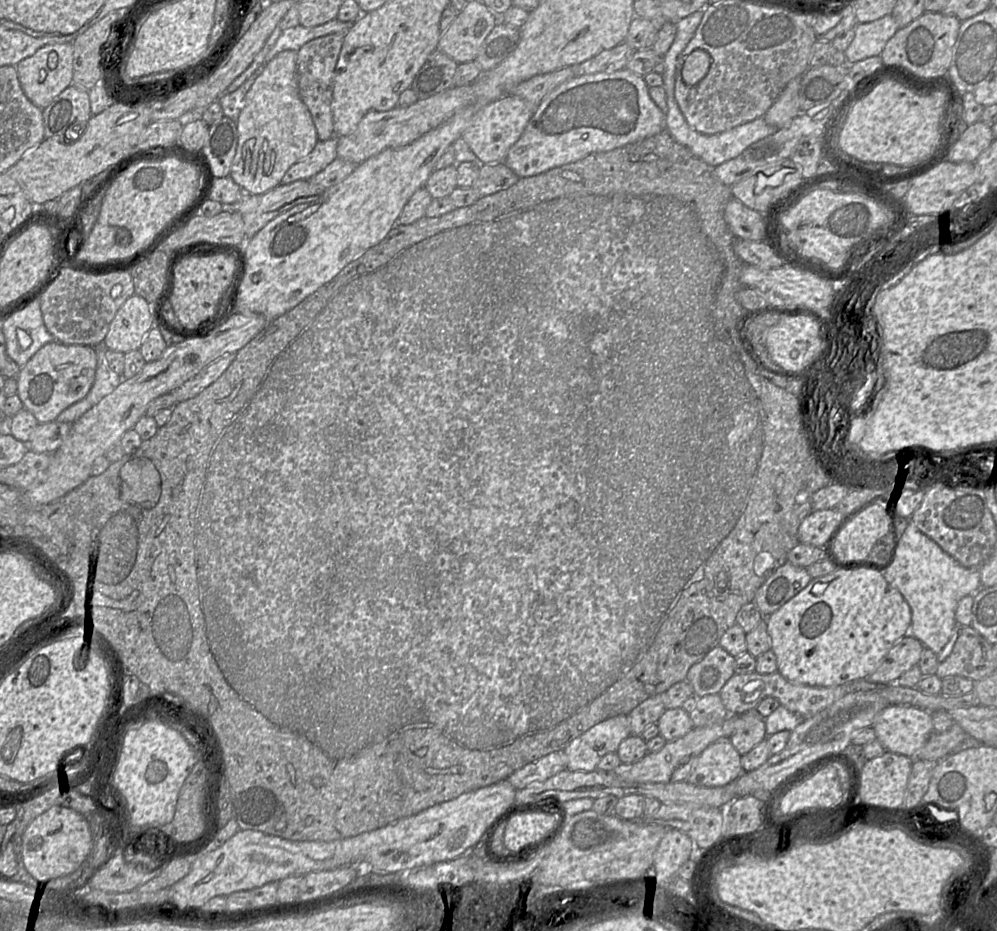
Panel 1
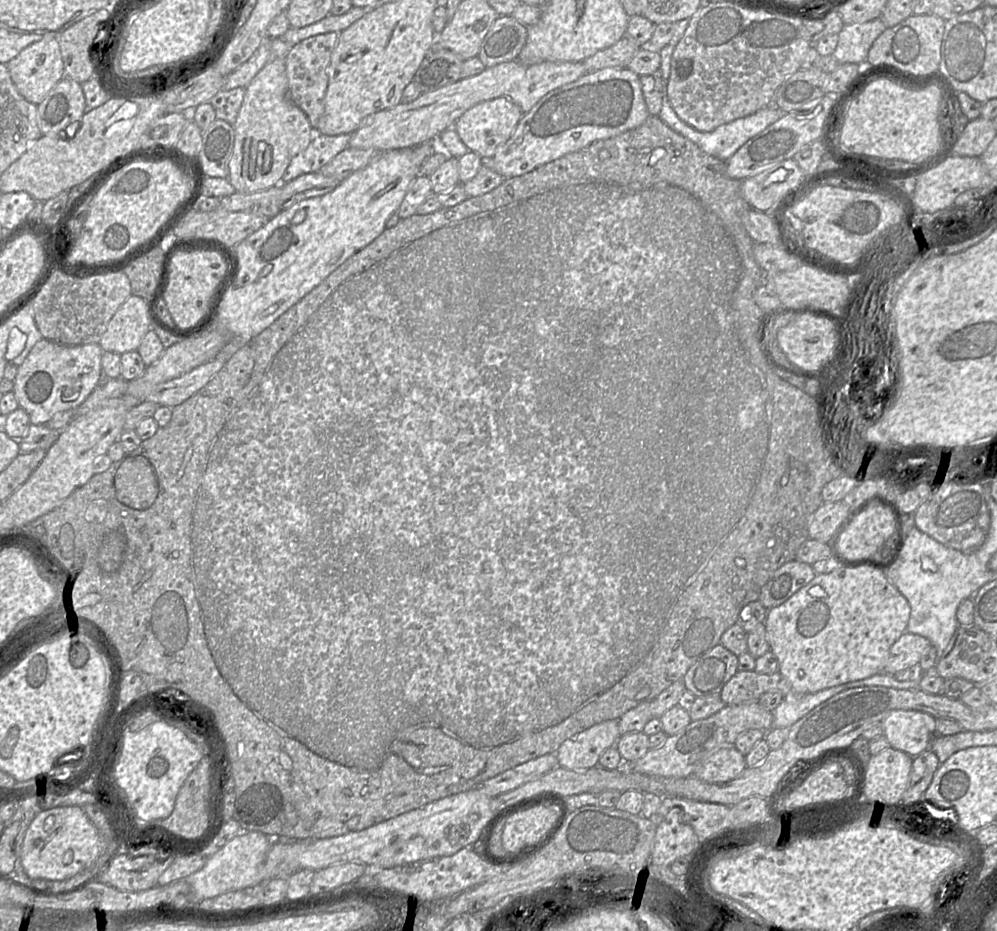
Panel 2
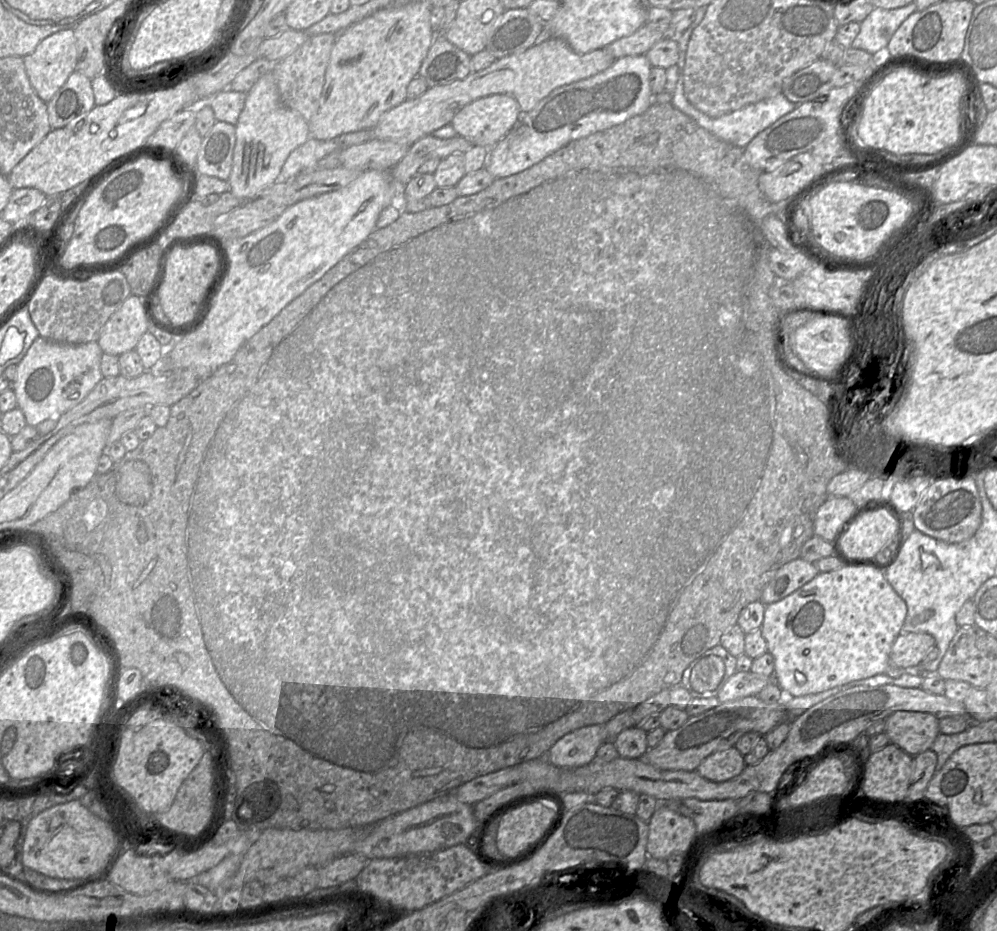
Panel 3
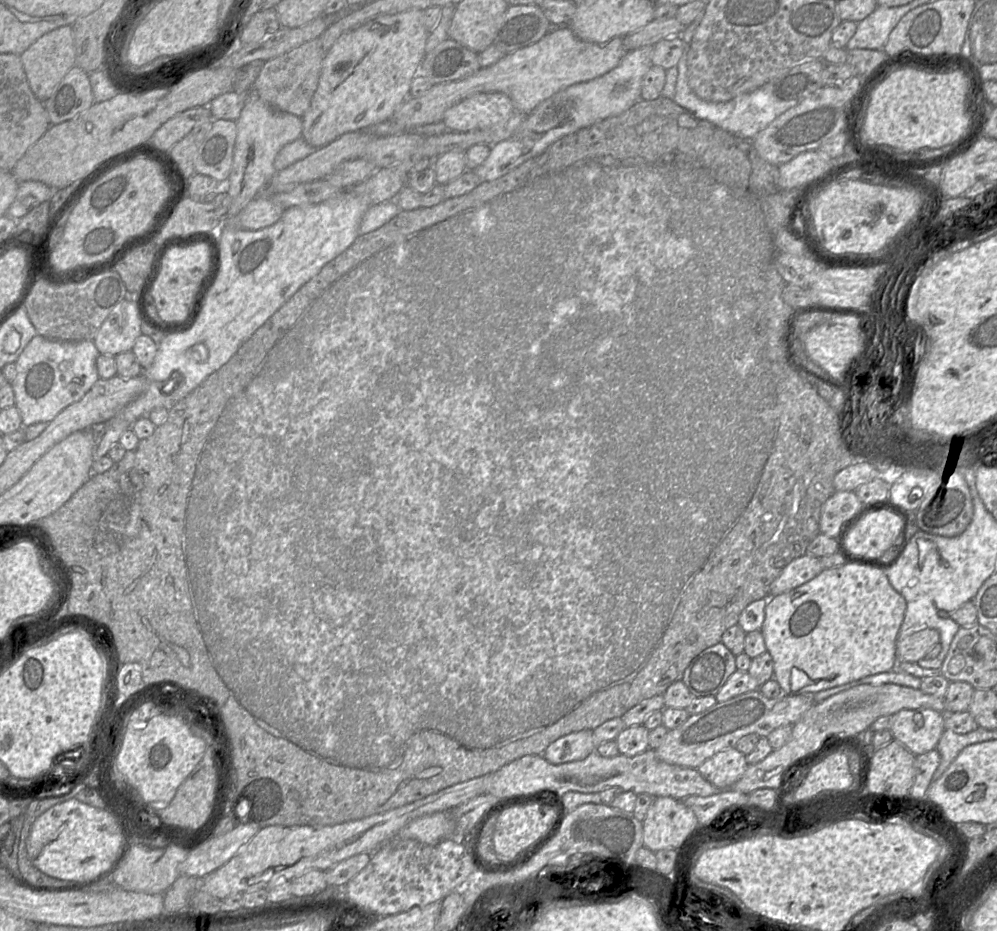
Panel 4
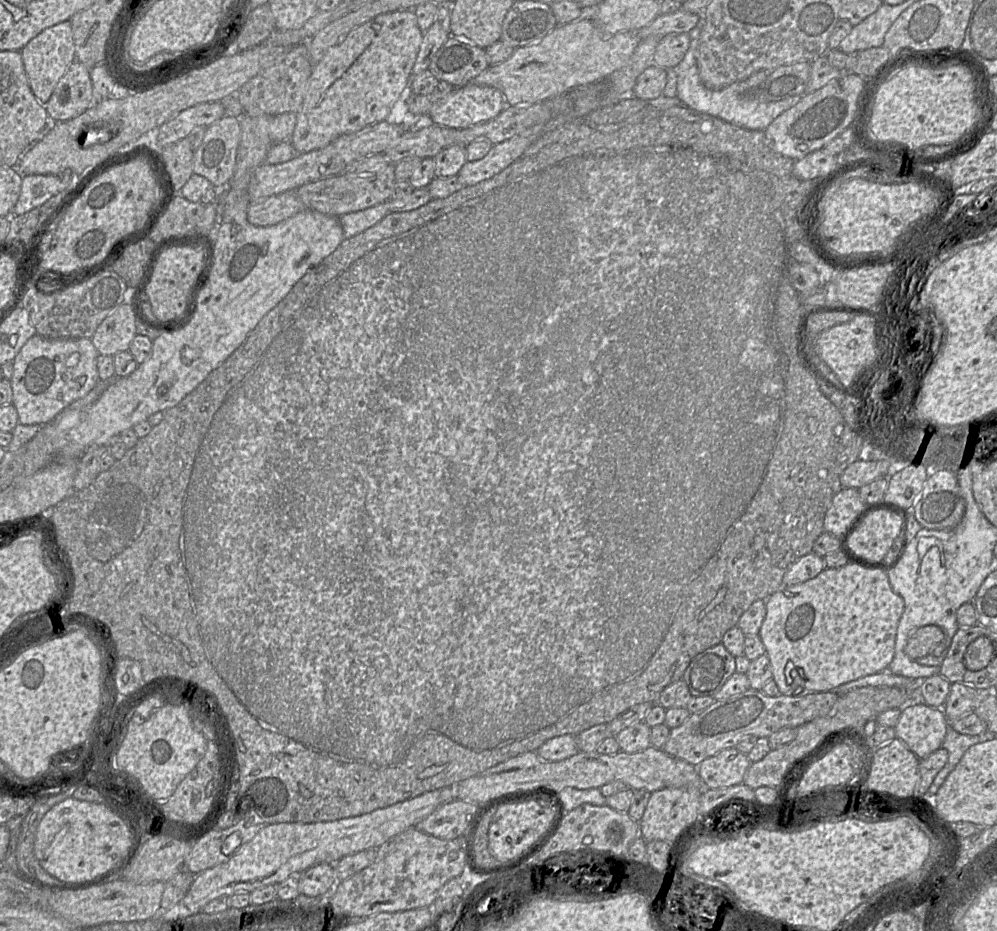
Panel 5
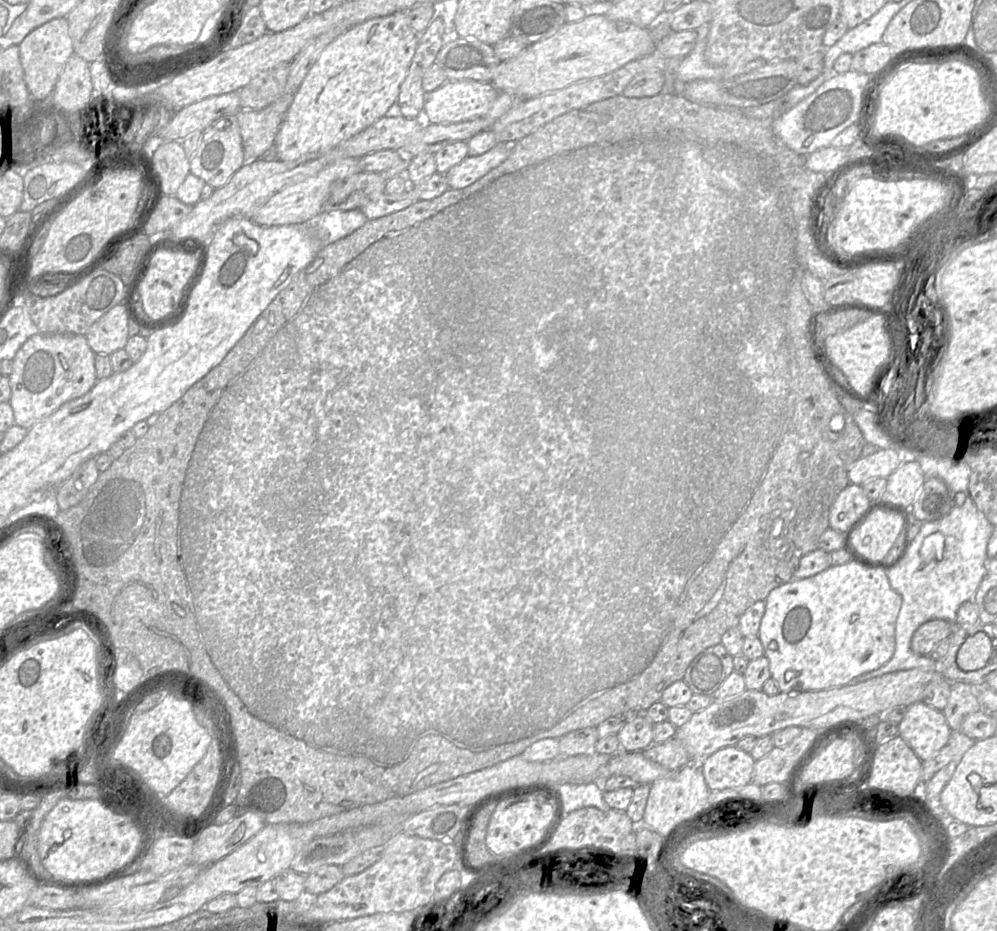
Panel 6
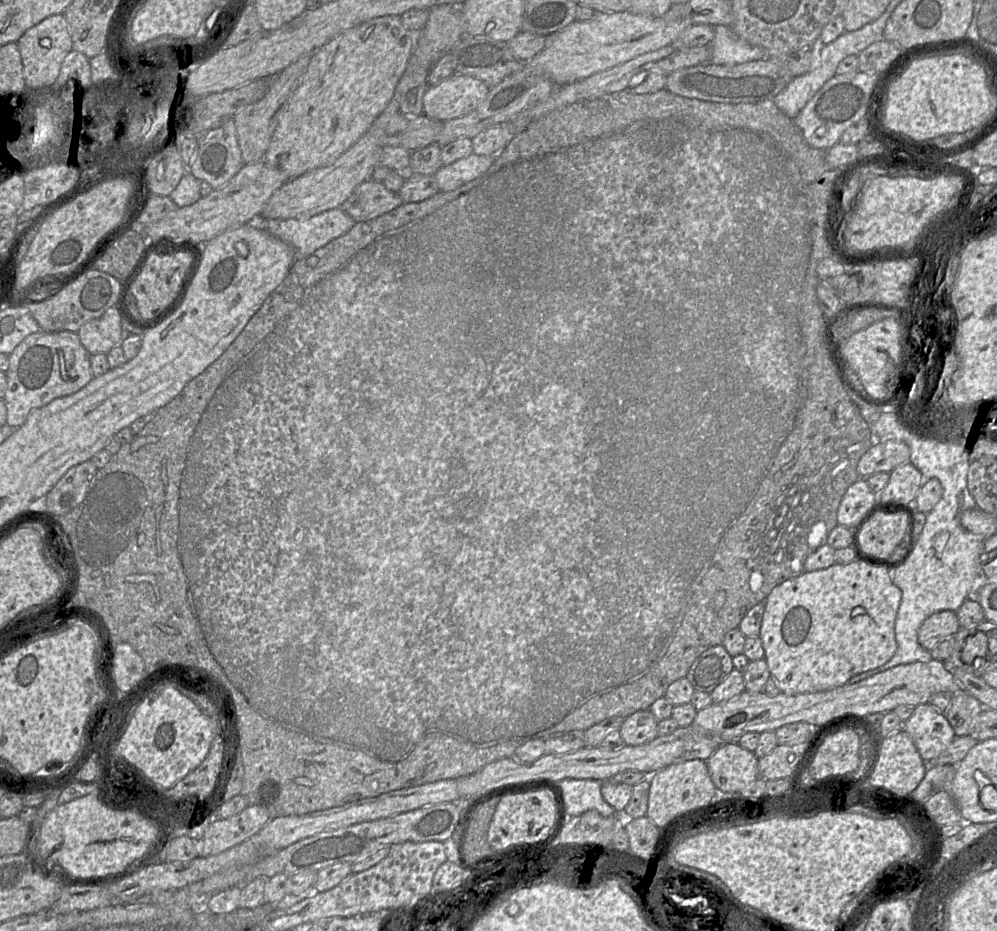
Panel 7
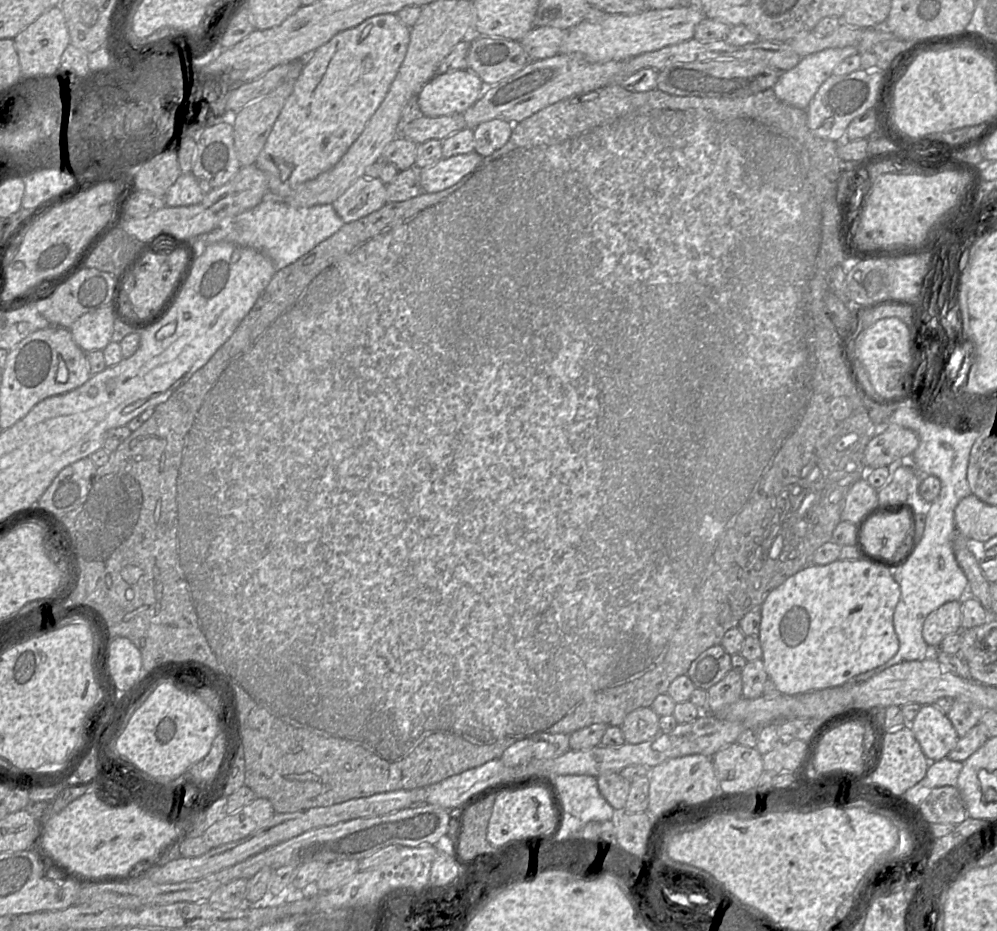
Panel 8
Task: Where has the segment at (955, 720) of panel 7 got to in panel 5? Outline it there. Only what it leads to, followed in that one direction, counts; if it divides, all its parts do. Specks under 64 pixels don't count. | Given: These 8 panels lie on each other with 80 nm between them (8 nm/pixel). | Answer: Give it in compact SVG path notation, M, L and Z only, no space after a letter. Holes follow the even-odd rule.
M952 683L950 693L942 707L948 721L957 720L963 715L973 712L981 698L981 692L964 683Z

